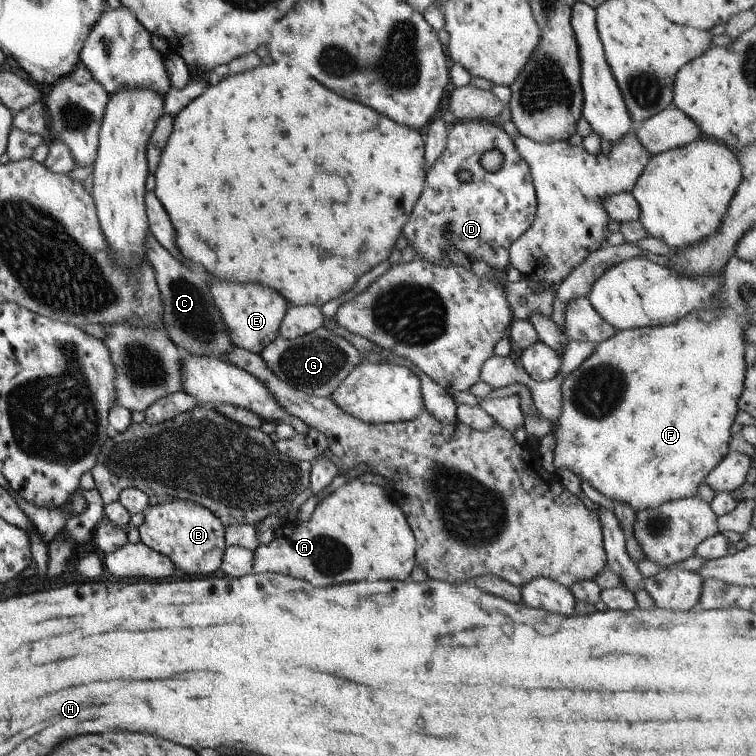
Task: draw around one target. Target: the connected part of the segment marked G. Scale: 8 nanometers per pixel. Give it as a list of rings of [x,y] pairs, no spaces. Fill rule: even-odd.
[[[322,326],[291,340],[277,336],[259,354],[279,380],[306,395],[328,399],[351,369],[361,362],[361,354],[351,344]]]

